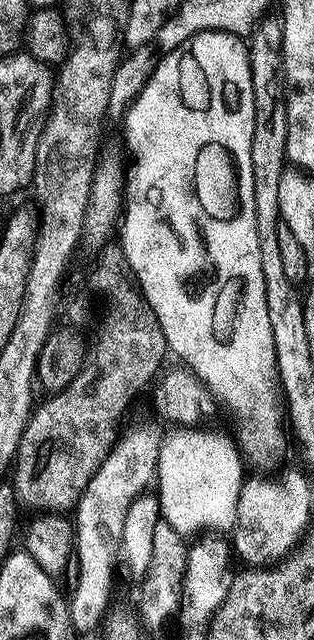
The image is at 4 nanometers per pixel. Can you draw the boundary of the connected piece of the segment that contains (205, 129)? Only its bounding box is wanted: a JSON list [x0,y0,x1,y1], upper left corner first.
[117,31,289,467]

